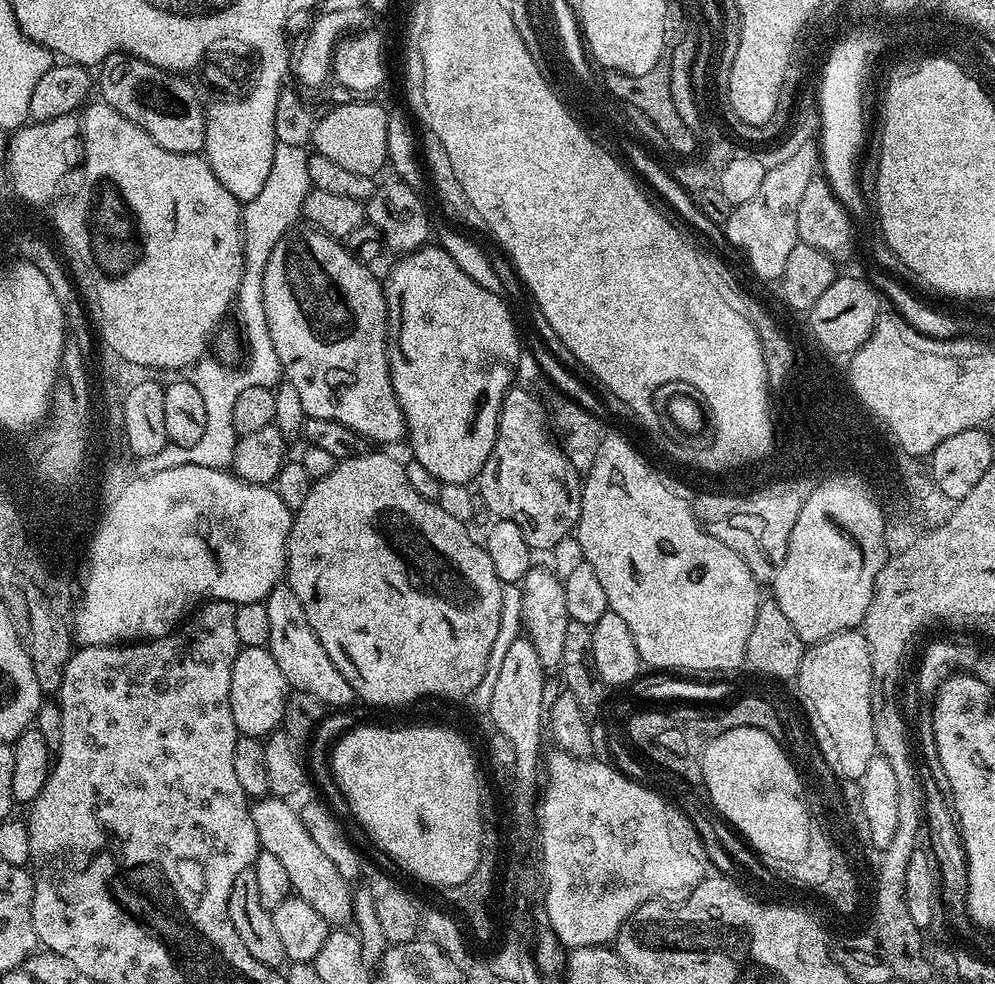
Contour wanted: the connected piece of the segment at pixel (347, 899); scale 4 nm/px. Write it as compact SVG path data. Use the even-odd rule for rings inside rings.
M269 795L260 798L251 805L254 826L258 830L258 838L263 851L274 854L281 862L286 874L290 874L292 892L300 899L310 902L318 914L327 920L329 925L344 926L352 916L352 892L349 881L338 874L334 862L326 858L324 851L310 838L310 830L302 822L299 811L291 808L287 799Z

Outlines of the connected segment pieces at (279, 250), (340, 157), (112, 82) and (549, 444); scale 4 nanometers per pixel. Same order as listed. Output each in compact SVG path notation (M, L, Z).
M311 226L300 227L289 228L278 246L274 246L262 282L266 326L270 326L274 350L278 350L283 379L298 390L305 416L342 422L342 426L350 426L357 436L365 441L373 440L376 446L403 441L406 436L404 412L392 393L388 375L386 336L384 340L385 285L381 281L379 284L371 272L373 269L351 256L337 237L327 236Z
M340 104L321 115L316 122L311 147L319 155L338 162L342 170L375 177L380 167L387 165L387 122L390 112L380 104Z
M115 52L99 65L99 99L146 130L158 146L185 154L200 154L203 153L206 138L206 104L197 85L189 80L129 53Z
M519 386L509 388L500 407L496 441L478 477L480 496L484 499L485 506L493 512L491 515L514 522L514 526L522 530L522 538L526 538L529 548L533 550L551 550L555 544L562 542L562 538L573 535L580 517L580 501L574 498L574 489L578 484L577 469L572 467L557 441L555 440L556 444L552 441L553 433L548 424L544 425L544 418L546 422L545 409L542 410L534 393Z

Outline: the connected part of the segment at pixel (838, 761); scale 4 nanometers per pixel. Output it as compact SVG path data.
M849 630L839 632L809 647L802 658L801 669L795 691L800 691L800 704L808 711L812 719L812 732L816 735L814 744L822 753L824 760L833 775L841 781L858 782L866 774L866 766L870 766L872 757L877 755L876 735L874 734L874 714L872 713L872 678L874 661L872 651L866 642L863 632Z

